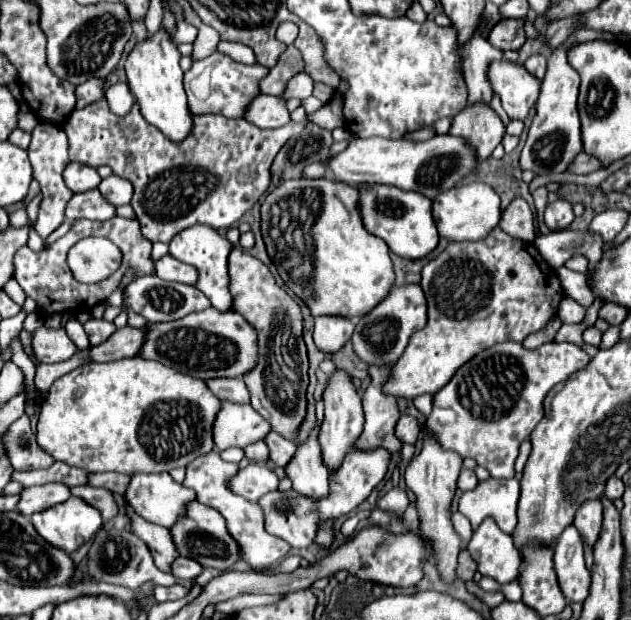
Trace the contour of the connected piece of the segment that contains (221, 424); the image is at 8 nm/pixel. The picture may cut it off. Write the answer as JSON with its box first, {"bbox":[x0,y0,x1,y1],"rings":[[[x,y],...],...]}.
{"bbox":[215,401,271,451],"rings":[[[221,401],[221,411],[215,419],[215,447],[225,451],[229,447],[247,447],[263,441],[271,425],[251,407]]]}

